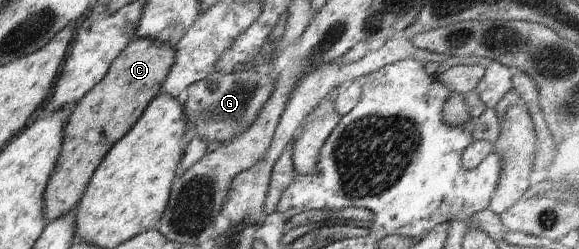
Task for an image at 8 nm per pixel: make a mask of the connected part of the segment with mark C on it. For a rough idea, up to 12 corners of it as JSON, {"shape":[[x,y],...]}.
{"shape":[[135,38],[73,106],[44,192],[70,216],[161,93],[174,47]]}

